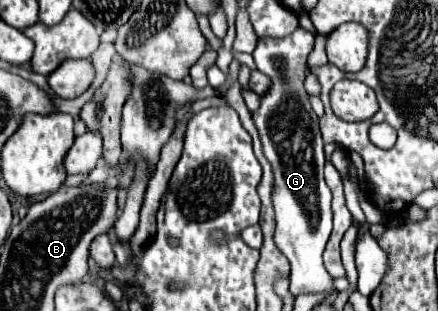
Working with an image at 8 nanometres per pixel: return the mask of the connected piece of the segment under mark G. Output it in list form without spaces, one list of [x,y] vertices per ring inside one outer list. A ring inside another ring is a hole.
[[[296,29],[288,37],[260,37],[252,53],[258,71],[270,77],[272,85],[260,97],[260,107],[252,113],[258,129],[264,157],[272,165],[274,191],[272,203],[276,213],[274,241],[280,253],[290,261],[290,293],[334,293],[332,277],[324,269],[322,253],[332,231],[330,189],[324,181],[324,143],[318,127],[318,117],[310,107],[304,89],[306,57],[314,47],[314,35],[306,29]]]

